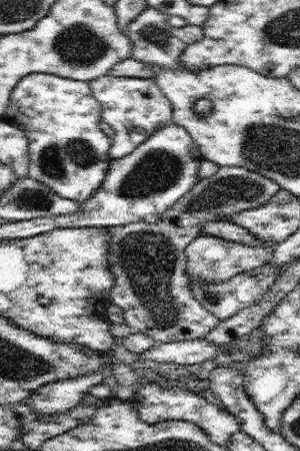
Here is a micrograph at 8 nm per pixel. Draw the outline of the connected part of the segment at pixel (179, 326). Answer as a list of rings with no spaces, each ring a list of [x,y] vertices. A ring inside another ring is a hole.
[[[220,166],[212,178],[199,179],[186,195],[183,195],[158,218],[156,223],[139,221],[126,225],[108,226],[108,265],[115,277],[115,286],[111,287],[111,291],[108,292],[108,301],[116,304],[123,311],[122,315],[125,323],[131,328],[131,333],[149,335],[155,339],[156,344],[198,339],[208,333],[220,319],[192,296],[189,275],[186,271],[185,249],[193,239],[201,234],[204,222],[208,220],[227,221],[229,215],[260,207],[276,195],[280,188],[272,179],[245,167]]]

